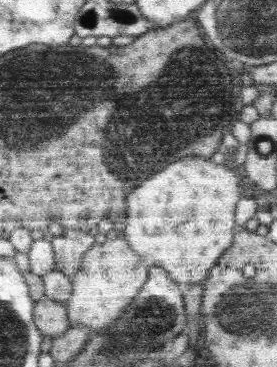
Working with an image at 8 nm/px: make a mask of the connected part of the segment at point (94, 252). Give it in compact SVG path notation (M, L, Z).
M111 235L105 242L95 243L85 252L81 271L74 279L73 296L68 301L71 325L85 325L92 332L109 329L139 294L141 286L147 280L147 274L147 262L137 256L121 236Z

